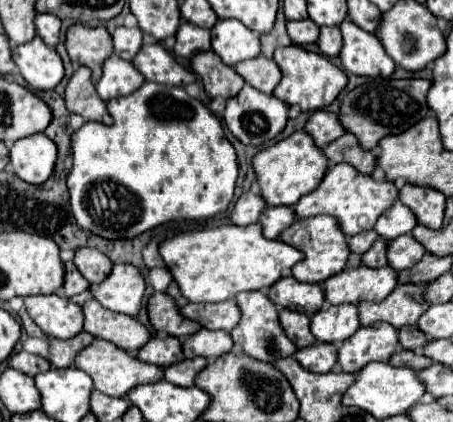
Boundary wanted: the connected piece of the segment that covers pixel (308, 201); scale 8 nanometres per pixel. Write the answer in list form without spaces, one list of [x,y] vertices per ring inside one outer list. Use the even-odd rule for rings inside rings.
[[[348,163],[332,165],[330,171],[324,175],[322,183],[308,195],[304,195],[298,205],[294,207],[298,219],[314,217],[314,215],[332,215],[340,221],[344,235],[352,237],[356,233],[374,229],[374,223],[382,215],[382,211],[388,211],[390,205],[398,199],[398,187],[396,183],[390,183],[388,179],[374,179],[372,175],[362,175],[354,171]]]

